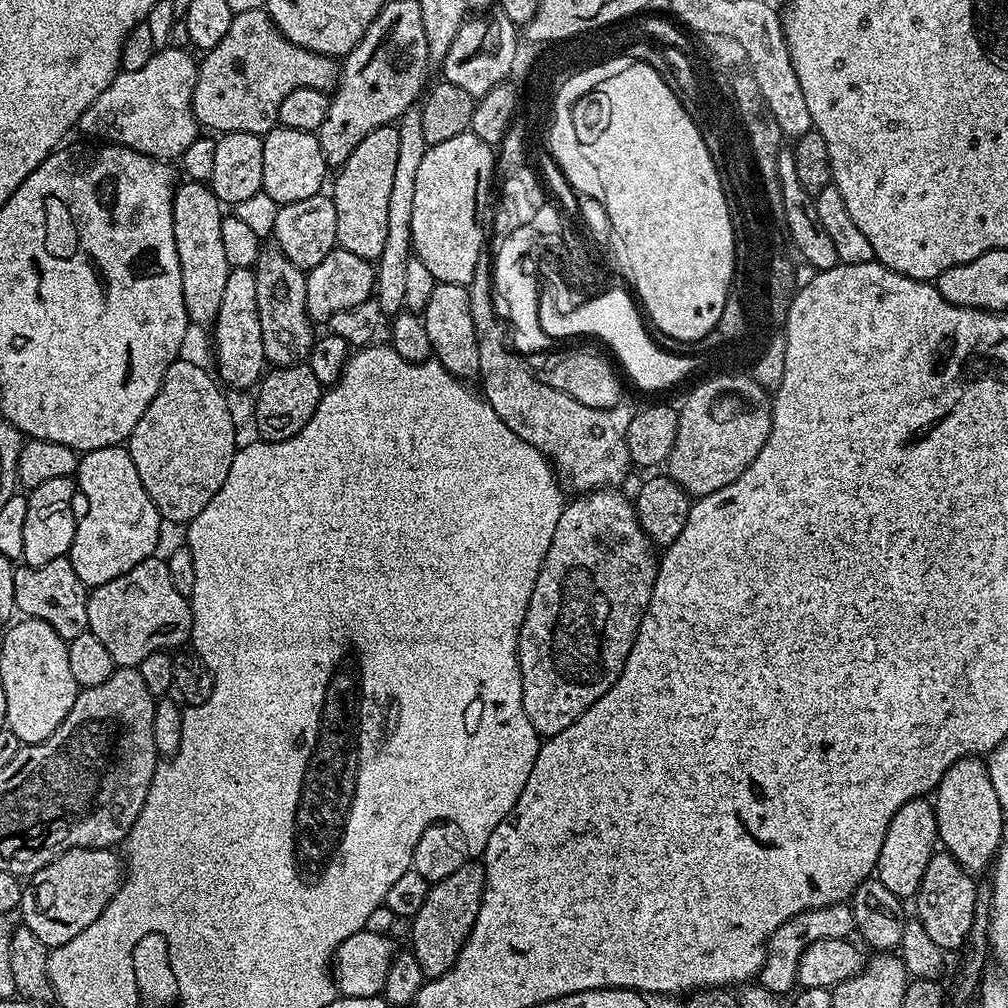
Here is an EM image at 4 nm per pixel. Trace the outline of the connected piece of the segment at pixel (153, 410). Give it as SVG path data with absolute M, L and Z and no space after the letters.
M178 358L166 370L162 386L158 394L154 394L154 402L146 406L146 414L138 418L138 426L134 426L126 441L134 470L138 470L138 478L142 478L146 494L150 494L165 521L173 520L181 526L187 525L195 516L202 514L202 510L206 510L214 494L218 494L222 482L226 482L226 474L230 474L232 459L238 451L236 424L232 421L232 412L224 397L225 389L211 371L208 373L202 365L184 359Z

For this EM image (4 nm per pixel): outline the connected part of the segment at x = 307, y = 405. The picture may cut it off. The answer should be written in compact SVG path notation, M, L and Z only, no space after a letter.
M306 362L291 364L285 368L273 367L261 379L255 389L256 395L256 428L261 441L282 442L294 438L312 420L314 410L320 405L322 386L314 378L314 370Z

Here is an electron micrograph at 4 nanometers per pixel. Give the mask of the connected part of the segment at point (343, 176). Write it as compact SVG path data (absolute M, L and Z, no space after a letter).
M381 124L372 129L354 154L346 158L331 181L330 195L336 211L336 243L341 248L358 254L363 260L379 261L382 246L386 246L386 226L390 222L390 189L394 182L394 169L398 163L398 127Z

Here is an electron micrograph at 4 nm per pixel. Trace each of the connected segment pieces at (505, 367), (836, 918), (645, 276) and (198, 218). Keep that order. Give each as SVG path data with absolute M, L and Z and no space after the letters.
M482 262L474 270L474 278L471 284L467 285L468 297L470 298L470 318L474 318L474 330L476 331L476 337L478 338L478 366L480 371L478 373L478 381L484 389L482 389L482 395L488 402L488 406L494 410L494 414L498 414L498 418L502 418L502 422L506 422L506 426L510 426L510 430L514 430L514 434L518 434L518 438L522 438L530 446L534 446L543 456L548 457L555 475L562 481L565 489L573 488L576 494L587 494L593 490L599 489L601 486L616 486L620 479L627 474L628 468L630 469L630 461L628 456L627 438L625 432L630 426L634 408L627 404L627 399L621 398L620 400L609 404L607 406L597 406L592 402L585 402L583 400L577 400L575 395L571 391L559 392L552 384L547 384L544 380L535 380L532 377L533 369L529 365L525 365L520 368L520 363L516 364L516 361L520 359L520 356L516 357L515 360L512 358L516 355L511 347L506 343L506 333L504 325L500 323L496 318L496 307L492 301L492 266L491 263Z
M847 903L831 904L825 908L810 908L806 912L800 912L794 918L786 921L782 926L778 926L778 930L774 930L774 934L768 938L766 955L763 957L758 973L758 984L775 994L783 994L782 992L788 991L788 993L791 993L796 984L796 963L802 954L802 950L806 950L806 946L810 946L810 942L818 942L822 938L838 938L839 940L843 940L851 937L853 932L854 914Z
M632 62L632 72L624 72L624 76L608 80L608 84L604 84L604 92L608 92L608 100L612 100L612 124L608 124L608 132L604 132L600 140L596 140L596 148L592 148L592 160L596 160L596 168L600 168L600 180L604 180L604 192L608 192L608 205L602 209L603 215L608 216L607 227L610 232L620 232L620 240L624 240L624 248L620 248L624 256L615 256L614 260L624 260L624 265L619 271L632 283L631 291L643 315L657 333L682 341L701 340L718 326L718 318L722 316L722 306L725 305L726 270L732 265L732 236L735 232L732 229L723 182L719 178L720 168L712 160L710 150L707 149L706 142L699 132L699 126L691 120L690 114L683 108L683 102L665 80L663 71L659 72L658 69L642 62Z
M184 182L177 187L172 199L174 242L182 266L182 298L193 325L211 325L218 314L218 306L222 306L222 293L230 271L222 246L223 220L222 205L207 183Z

